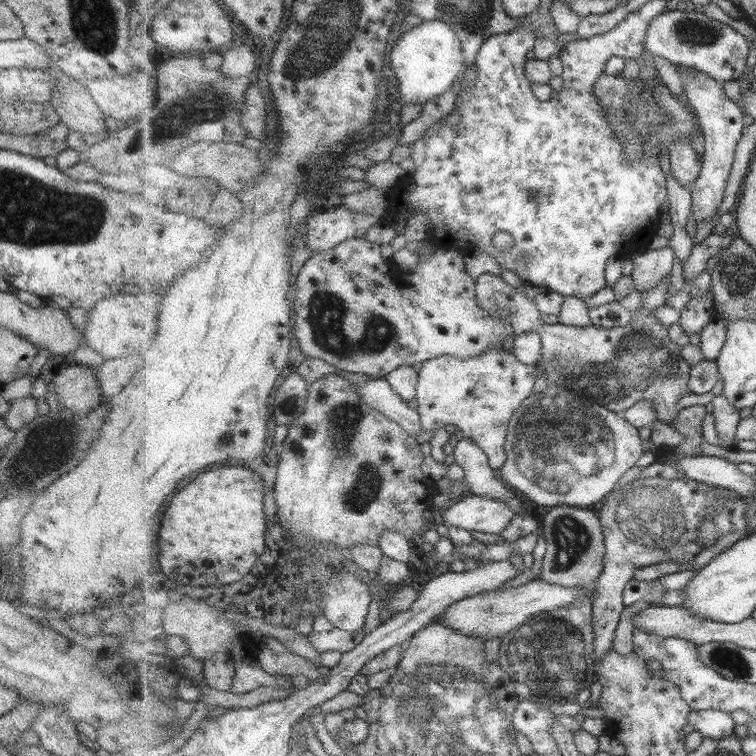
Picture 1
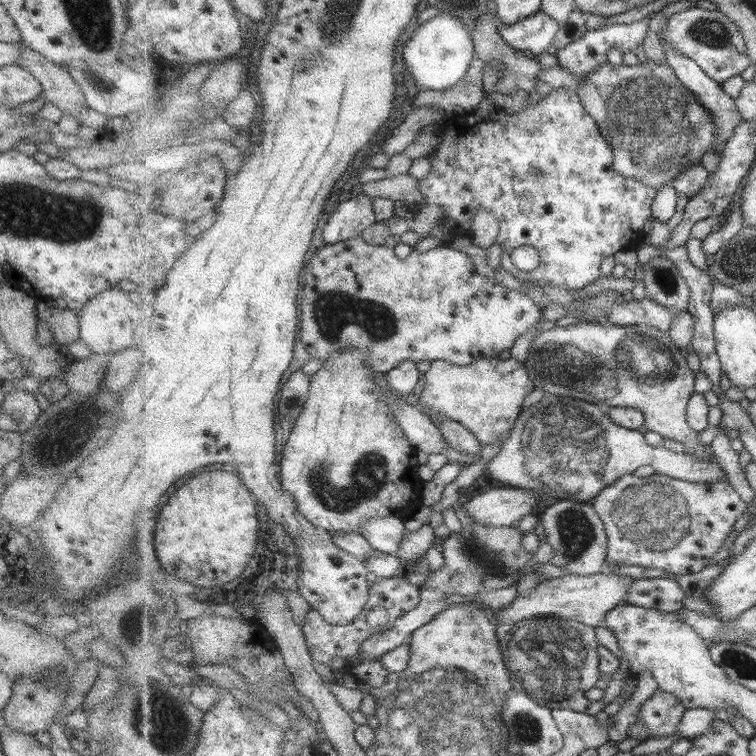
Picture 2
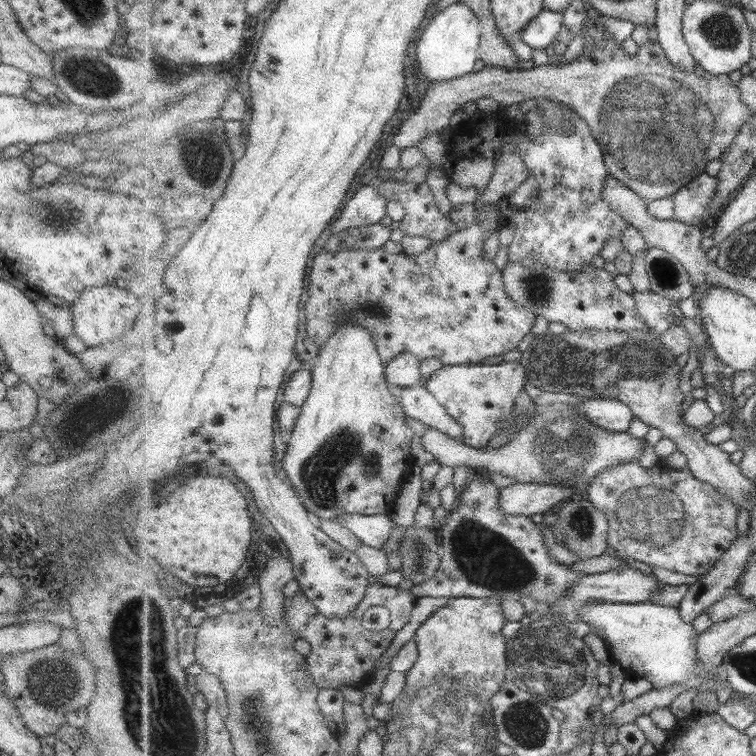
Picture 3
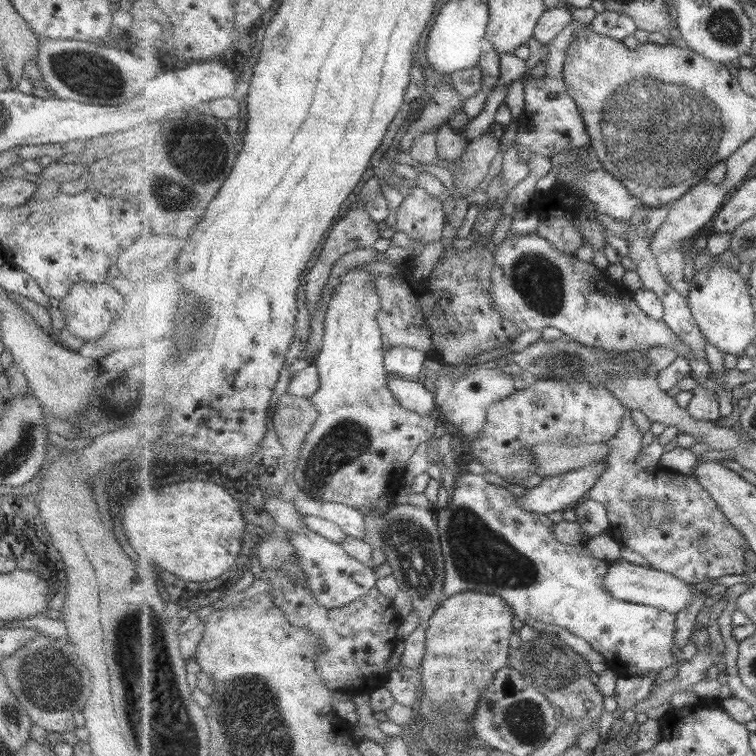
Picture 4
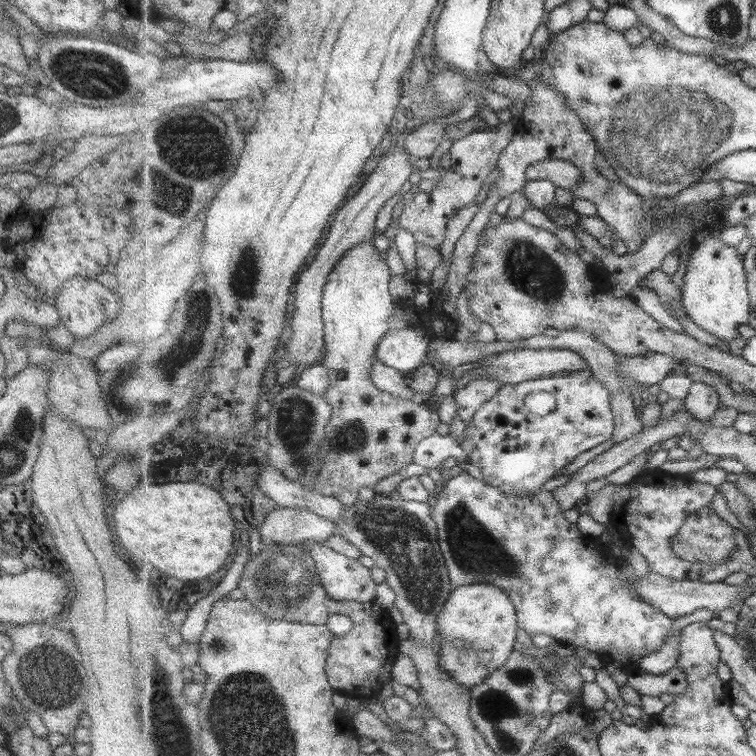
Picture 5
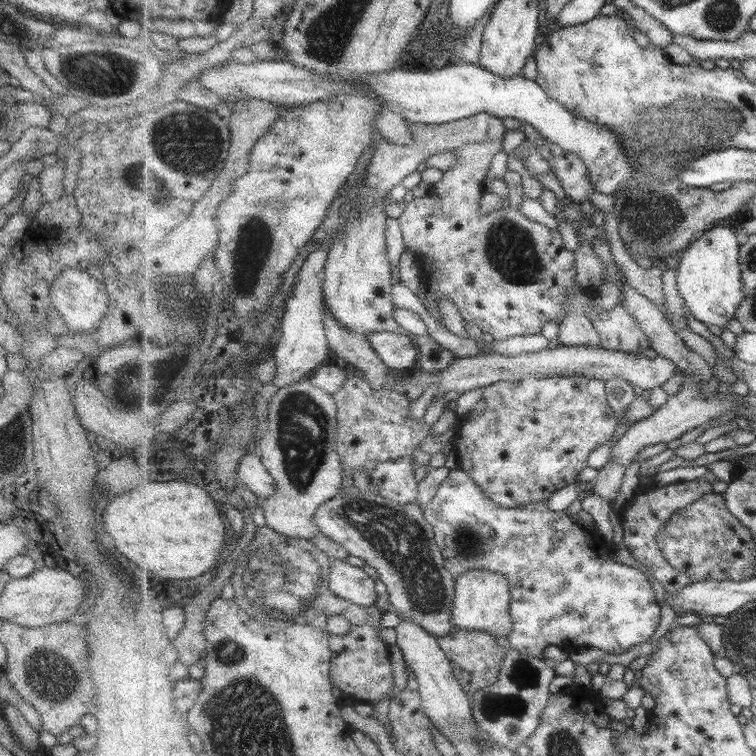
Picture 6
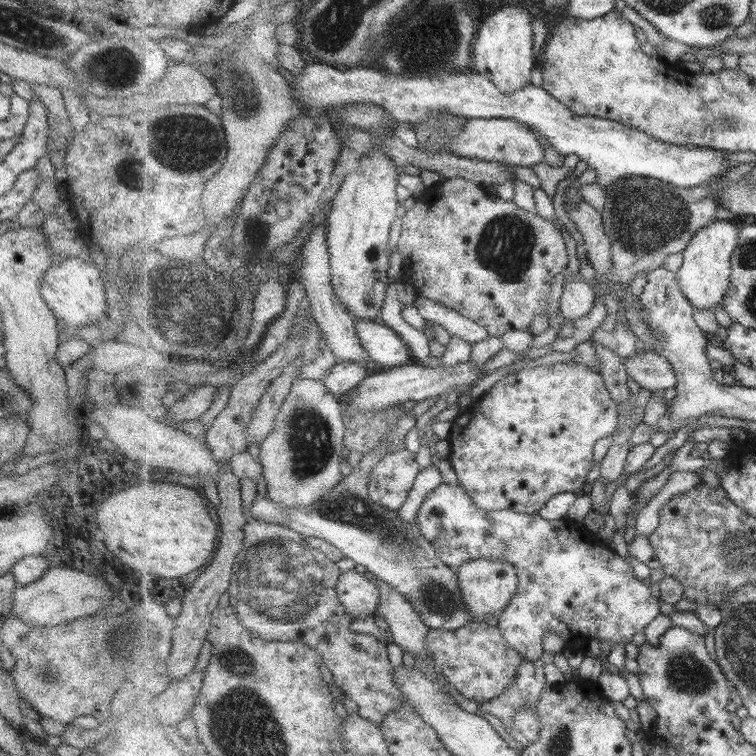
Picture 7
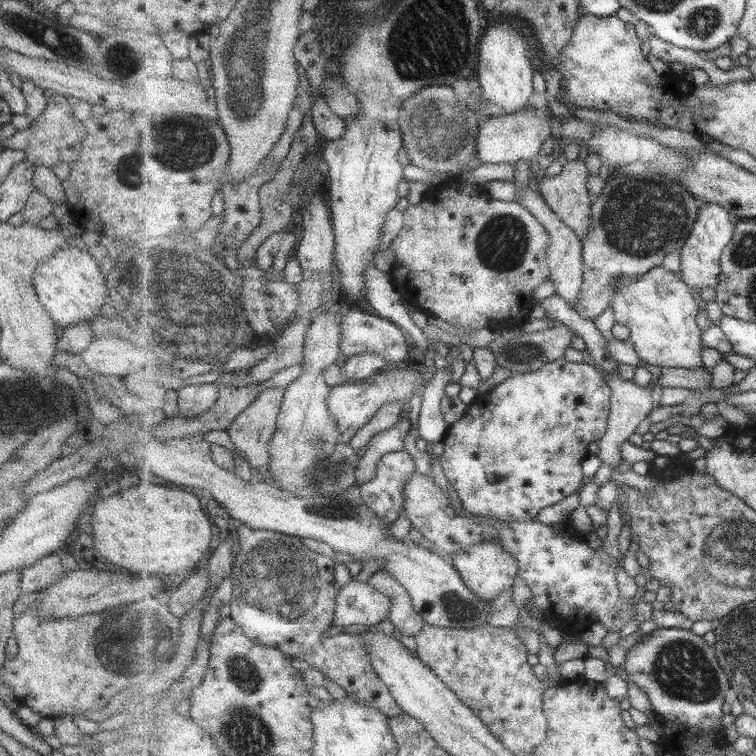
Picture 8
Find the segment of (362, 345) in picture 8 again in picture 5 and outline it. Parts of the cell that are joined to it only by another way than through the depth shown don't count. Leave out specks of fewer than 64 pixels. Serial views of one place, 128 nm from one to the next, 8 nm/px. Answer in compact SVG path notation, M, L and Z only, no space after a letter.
M423 327L390 331L377 349L376 357L401 373L414 373L425 365L432 338Z

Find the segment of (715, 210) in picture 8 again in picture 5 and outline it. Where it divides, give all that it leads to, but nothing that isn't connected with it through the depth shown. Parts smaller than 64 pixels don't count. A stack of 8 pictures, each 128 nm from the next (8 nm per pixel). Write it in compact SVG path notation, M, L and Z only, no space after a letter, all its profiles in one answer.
M706 237L700 244L695 244L692 254L687 260L687 274L685 284L680 287L681 299L686 314L706 332L713 334L727 343L739 338L739 326L750 325L751 302L748 289L748 274L744 267L744 259L737 254L735 246L724 243L719 237Z

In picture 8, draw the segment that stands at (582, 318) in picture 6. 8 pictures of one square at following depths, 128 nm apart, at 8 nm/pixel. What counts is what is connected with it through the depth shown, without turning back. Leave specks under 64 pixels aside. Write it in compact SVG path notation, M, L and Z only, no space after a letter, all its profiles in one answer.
M529 186L517 190L518 200L521 205L527 207L535 218L539 219L545 229L551 235L551 244L547 248L548 265L551 269L551 281L555 286L555 292L559 296L563 296L571 306L575 309L579 302L579 294L584 282L584 256L583 256L583 240L577 236L577 233L563 220L558 217L558 214L547 204L545 197L541 192L532 190Z

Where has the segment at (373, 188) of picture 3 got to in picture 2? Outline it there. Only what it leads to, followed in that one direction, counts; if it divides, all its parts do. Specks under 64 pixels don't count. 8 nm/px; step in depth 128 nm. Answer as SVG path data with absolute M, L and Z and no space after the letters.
M363 194L340 203L335 212L324 221L322 240L325 244L334 245L361 237L364 230L377 223L373 201L373 197Z

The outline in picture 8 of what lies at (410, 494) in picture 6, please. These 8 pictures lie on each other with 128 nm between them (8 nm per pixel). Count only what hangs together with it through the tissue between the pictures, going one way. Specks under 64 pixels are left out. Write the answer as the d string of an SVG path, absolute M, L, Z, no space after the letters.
M406 451L389 452L377 462L376 478L361 486L363 501L387 527L404 511L403 489L416 472L415 459Z

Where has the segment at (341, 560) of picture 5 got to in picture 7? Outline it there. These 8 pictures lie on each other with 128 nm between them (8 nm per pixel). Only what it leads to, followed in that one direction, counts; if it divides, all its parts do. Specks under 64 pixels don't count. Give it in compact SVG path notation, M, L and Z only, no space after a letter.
M354 569L341 573L337 592L352 620L364 619L371 615L376 618L377 612L381 611L380 587Z

